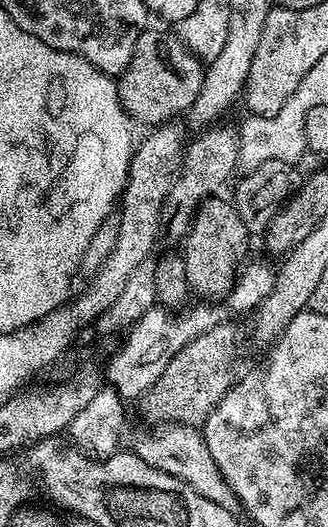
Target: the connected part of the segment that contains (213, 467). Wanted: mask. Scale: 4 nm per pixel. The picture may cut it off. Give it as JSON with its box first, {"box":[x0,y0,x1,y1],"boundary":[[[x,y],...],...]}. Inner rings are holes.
{"box":[131,424,239,511],"boundary":[[[161,424],[154,427],[149,434],[141,434],[131,446],[132,453],[142,458],[151,468],[159,468],[187,484],[199,496],[203,496],[211,504],[219,504],[219,508],[236,511],[239,503],[235,492],[223,480],[215,460],[211,460],[211,448],[207,448],[200,429],[192,426],[179,426],[176,424]]]}

